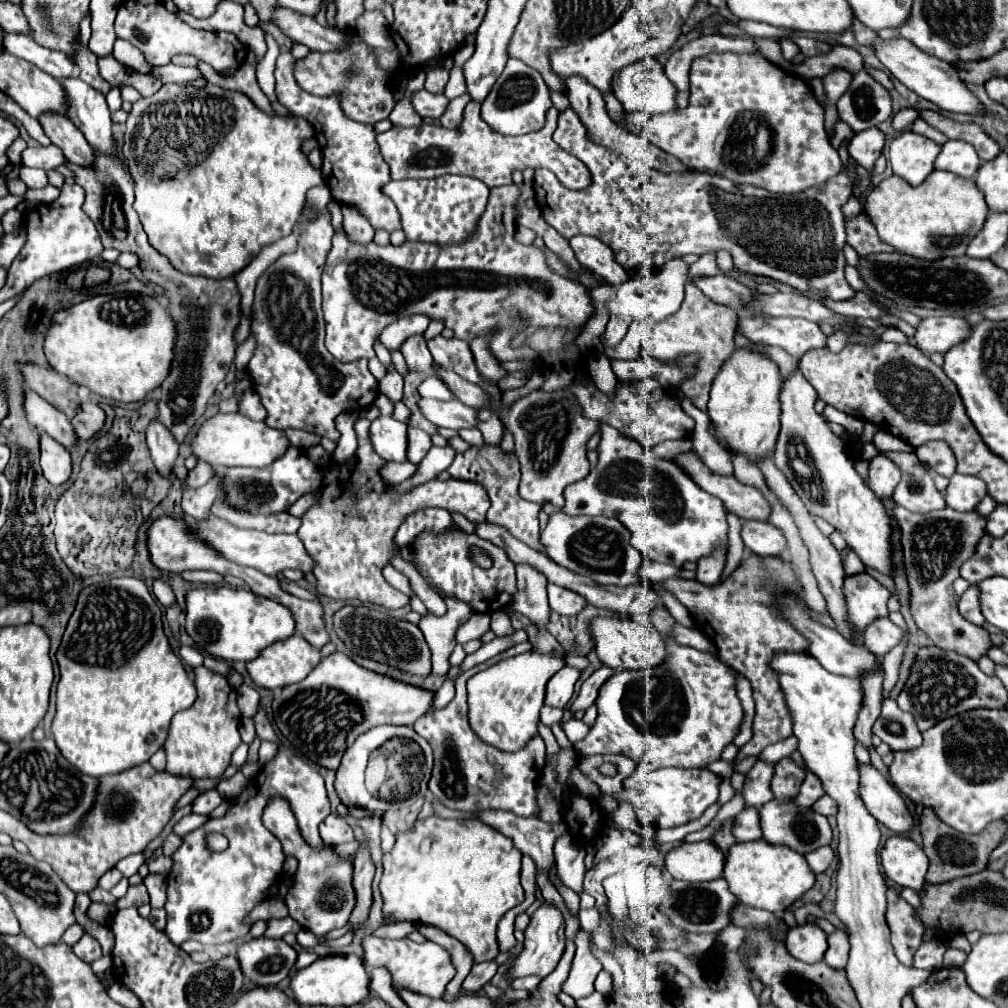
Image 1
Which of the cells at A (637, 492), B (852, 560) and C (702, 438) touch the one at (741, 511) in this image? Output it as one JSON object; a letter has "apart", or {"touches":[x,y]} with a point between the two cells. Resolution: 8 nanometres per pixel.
{"A":{"touches":[698,485]},"B":"apart","C":{"touches":[710,468]}}

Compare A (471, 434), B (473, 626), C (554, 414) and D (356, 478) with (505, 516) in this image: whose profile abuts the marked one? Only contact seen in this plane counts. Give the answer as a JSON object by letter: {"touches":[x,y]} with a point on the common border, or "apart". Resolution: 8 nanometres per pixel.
{"A":{"touches":[477,446]},"B":"apart","C":{"touches":[519,482]},"D":{"touches":[482,486]}}

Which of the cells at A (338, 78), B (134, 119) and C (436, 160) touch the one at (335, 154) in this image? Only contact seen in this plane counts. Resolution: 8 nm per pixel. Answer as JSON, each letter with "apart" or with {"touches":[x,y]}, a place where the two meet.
{"A":{"touches":[327,95]},"B":{"touches":[307,121]},"C":{"touches":[383,158]}}

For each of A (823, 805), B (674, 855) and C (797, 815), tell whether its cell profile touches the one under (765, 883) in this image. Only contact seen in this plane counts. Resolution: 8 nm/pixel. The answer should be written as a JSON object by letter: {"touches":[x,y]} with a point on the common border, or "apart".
{"A":"apart","B":{"touches":[723,867]},"C":{"touches":[782,844]}}

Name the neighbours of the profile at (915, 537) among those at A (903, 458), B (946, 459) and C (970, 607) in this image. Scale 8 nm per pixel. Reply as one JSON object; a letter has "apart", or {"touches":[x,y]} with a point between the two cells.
{"A":{"touches":[919,512]},"B":"apart","C":{"touches":[964,616]}}

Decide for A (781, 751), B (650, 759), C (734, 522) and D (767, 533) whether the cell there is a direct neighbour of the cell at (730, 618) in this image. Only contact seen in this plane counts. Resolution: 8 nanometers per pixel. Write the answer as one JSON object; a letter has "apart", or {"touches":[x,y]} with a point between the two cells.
{"A":{"touches":[773,743]},"B":{"touches":[728,664]},"C":{"touches":[735,568]},"D":{"touches":[764,556]}}

